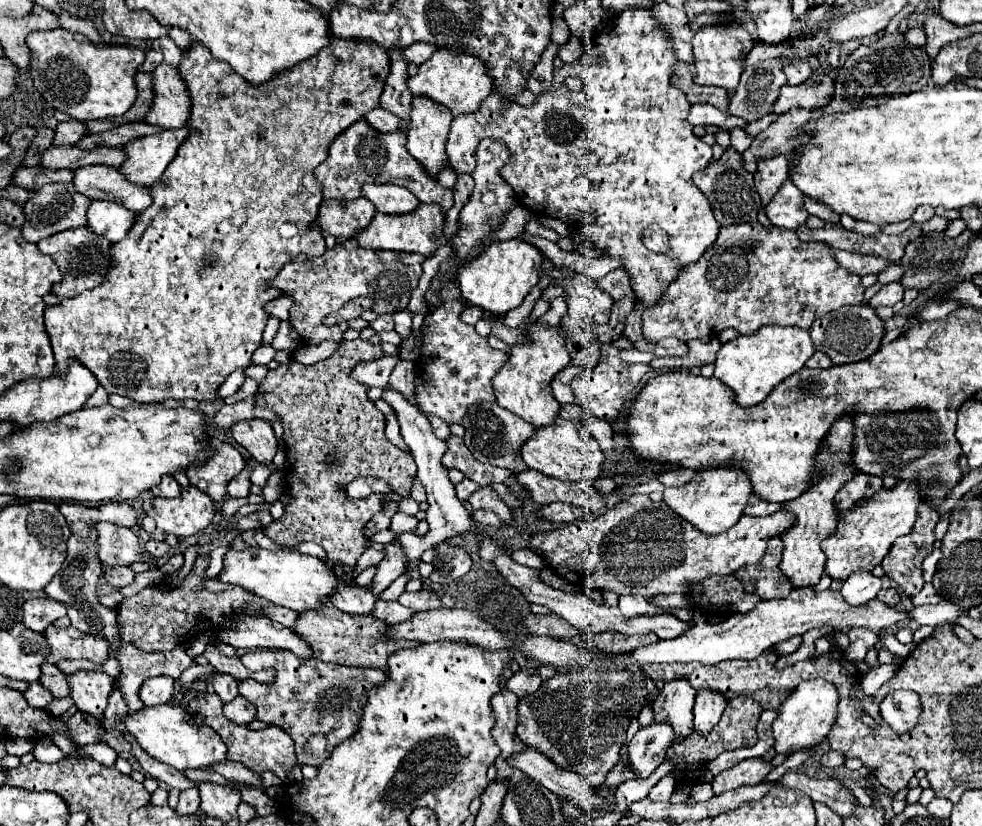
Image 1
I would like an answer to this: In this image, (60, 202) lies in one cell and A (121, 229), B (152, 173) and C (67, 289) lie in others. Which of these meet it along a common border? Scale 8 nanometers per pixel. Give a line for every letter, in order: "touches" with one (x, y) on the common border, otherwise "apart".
A: touches (86, 213)
B: apart
C: touches (59, 232)

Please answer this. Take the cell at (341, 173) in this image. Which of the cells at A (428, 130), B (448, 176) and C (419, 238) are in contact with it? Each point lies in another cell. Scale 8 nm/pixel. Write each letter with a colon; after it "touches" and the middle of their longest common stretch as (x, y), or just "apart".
A: touches (416, 159)
B: touches (442, 185)
C: touches (436, 204)

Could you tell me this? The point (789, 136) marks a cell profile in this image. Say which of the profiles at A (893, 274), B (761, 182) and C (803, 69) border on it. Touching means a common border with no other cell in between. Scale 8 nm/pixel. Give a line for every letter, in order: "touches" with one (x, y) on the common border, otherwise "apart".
A: apart
B: touches (774, 156)
C: apart

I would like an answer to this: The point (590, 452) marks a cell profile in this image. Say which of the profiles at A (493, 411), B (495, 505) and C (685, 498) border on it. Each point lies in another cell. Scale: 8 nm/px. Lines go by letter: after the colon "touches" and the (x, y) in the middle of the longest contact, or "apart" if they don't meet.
A: touches (520, 450)
B: apart
C: apart

